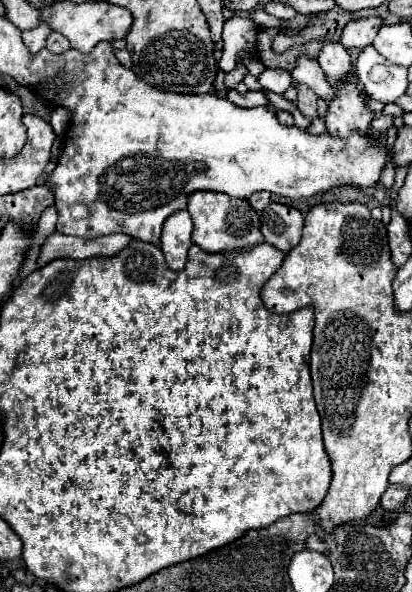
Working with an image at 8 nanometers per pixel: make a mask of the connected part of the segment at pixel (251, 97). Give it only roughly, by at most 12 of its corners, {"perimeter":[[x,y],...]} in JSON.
{"perimeter":[[227,90],[227,100],[239,108],[269,104],[263,92],[239,94]]}

